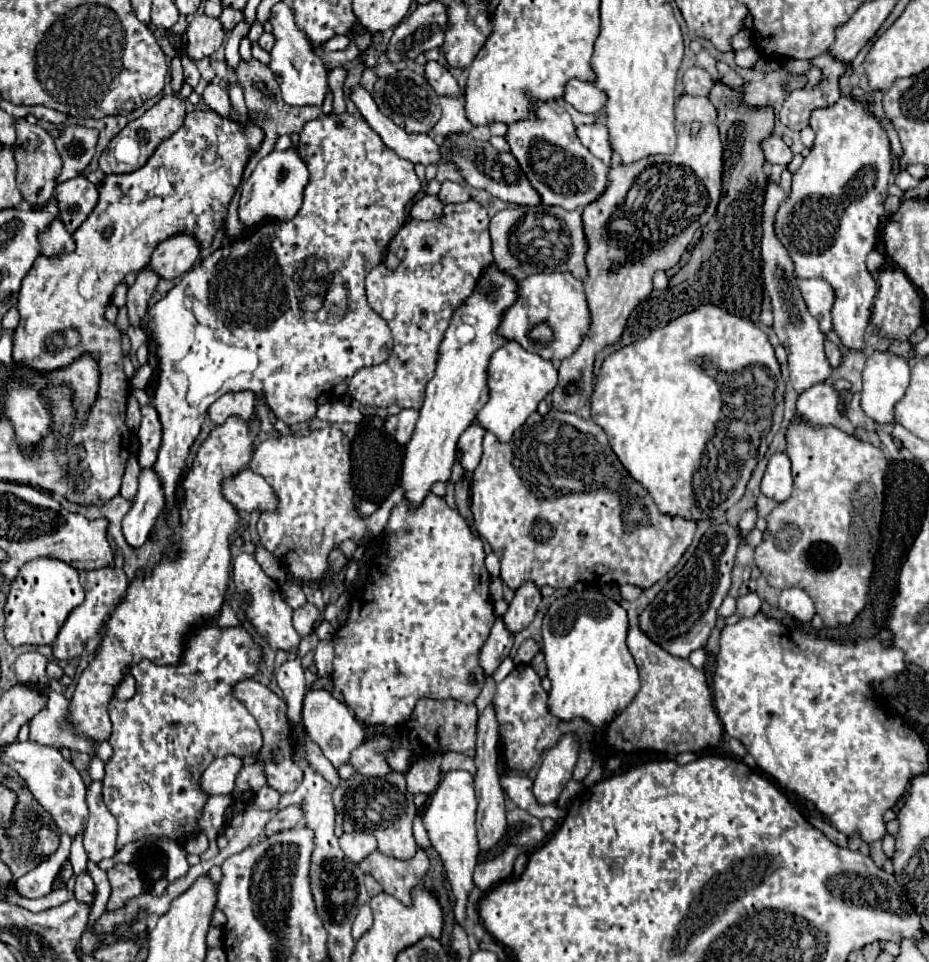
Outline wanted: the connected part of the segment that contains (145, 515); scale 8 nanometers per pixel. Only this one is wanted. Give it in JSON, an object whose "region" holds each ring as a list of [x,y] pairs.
{"region":[[[152,469],[140,473],[140,487],[134,497],[132,509],[122,519],[122,533],[130,547],[140,549],[162,511],[164,493],[160,491],[160,481]]]}

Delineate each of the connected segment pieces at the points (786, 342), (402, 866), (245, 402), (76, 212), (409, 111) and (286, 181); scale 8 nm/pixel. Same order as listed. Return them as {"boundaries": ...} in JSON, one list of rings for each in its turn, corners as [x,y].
{"boundaries":[[[[768,179],[766,191],[764,191],[764,205],[762,205],[762,261],[764,261],[764,287],[768,291],[768,295],[772,297],[772,313],[774,313],[774,333],[778,335],[780,343],[784,345],[786,353],[788,353],[788,367],[790,367],[790,381],[794,385],[794,389],[800,393],[816,383],[826,381],[826,377],[830,375],[830,365],[826,361],[824,355],[824,335],[818,329],[818,321],[810,315],[804,297],[798,289],[798,277],[794,273],[794,263],[788,255],[788,249],[782,245],[782,241],[778,239],[776,231],[774,231],[774,223],[776,223],[776,213],[778,207],[786,201],[786,193],[782,191],[782,187]]],[[[418,849],[408,861],[382,855],[380,851],[374,851],[360,861],[362,873],[372,875],[388,895],[396,897],[404,905],[410,903],[410,889],[420,883],[428,867],[430,863],[422,849]]],[[[250,391],[226,393],[210,405],[208,415],[214,425],[222,425],[228,417],[238,417],[248,423],[254,415],[254,395]]],[[[80,175],[58,185],[54,197],[58,199],[60,207],[58,217],[64,221],[68,231],[74,233],[94,211],[98,203],[98,189],[84,175]]],[[[402,69],[390,77],[380,77],[374,85],[372,97],[378,109],[408,133],[428,133],[440,119],[440,103],[436,91],[432,91],[432,87],[422,75],[410,69]]],[[[292,135],[292,143],[294,147],[288,151],[272,151],[266,157],[262,157],[254,173],[244,181],[238,205],[238,219],[244,225],[244,229],[254,227],[264,219],[290,221],[298,213],[302,203],[302,189],[308,183],[308,169],[300,155],[296,155],[298,135]]]]}

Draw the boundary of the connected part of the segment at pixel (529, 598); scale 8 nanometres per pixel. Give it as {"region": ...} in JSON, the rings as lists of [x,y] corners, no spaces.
{"region":[[[524,583],[520,591],[516,591],[514,601],[508,607],[508,613],[504,615],[504,625],[506,629],[516,635],[524,627],[528,627],[536,615],[536,607],[540,605],[542,595],[534,583]]]}

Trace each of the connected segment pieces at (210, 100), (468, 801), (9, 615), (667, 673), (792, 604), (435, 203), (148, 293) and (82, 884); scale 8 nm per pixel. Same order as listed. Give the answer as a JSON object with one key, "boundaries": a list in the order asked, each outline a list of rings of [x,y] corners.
{"boundaries":[[[[208,85],[202,93],[204,97],[204,103],[216,111],[220,117],[224,119],[230,119],[232,117],[232,105],[230,105],[230,99],[228,99],[228,91],[220,85]]],[[[448,771],[444,773],[438,789],[430,795],[430,803],[424,813],[424,825],[430,837],[432,847],[438,851],[444,869],[448,873],[452,893],[456,899],[454,905],[454,917],[458,925],[466,925],[466,903],[468,895],[474,889],[472,883],[472,871],[476,867],[478,857],[478,839],[476,839],[476,795],[474,795],[474,783],[472,775],[468,771]]],[[[40,557],[20,567],[18,577],[10,585],[4,607],[4,635],[12,647],[18,645],[52,645],[68,615],[84,601],[84,589],[78,581],[78,571],[64,561]]],[[[638,627],[628,631],[628,649],[640,671],[640,693],[636,699],[610,723],[606,729],[604,745],[594,751],[594,767],[586,775],[584,785],[596,785],[602,779],[602,767],[608,751],[660,751],[668,759],[676,759],[676,755],[684,751],[698,753],[706,747],[716,747],[722,741],[722,723],[712,705],[712,693],[706,685],[706,677],[702,669],[696,669],[688,663],[688,659],[674,657],[666,653],[662,647],[652,643]]],[[[788,587],[780,593],[780,609],[784,609],[786,613],[790,613],[792,617],[796,617],[802,623],[812,621],[814,613],[816,613],[812,599],[800,587]]],[[[426,195],[426,197],[422,197],[420,201],[416,201],[416,203],[412,205],[410,217],[412,217],[412,219],[420,219],[420,221],[428,221],[428,219],[438,217],[440,211],[442,211],[442,207],[444,207],[444,205],[440,203],[440,199],[438,199],[436,195]]],[[[142,269],[136,283],[128,289],[126,307],[128,307],[128,321],[132,327],[140,327],[156,285],[158,285],[158,275],[152,273],[150,269]]],[[[80,873],[76,879],[76,889],[74,889],[76,901],[92,905],[94,903],[94,889],[96,889],[96,885],[94,885],[92,877],[88,873]]]]}

